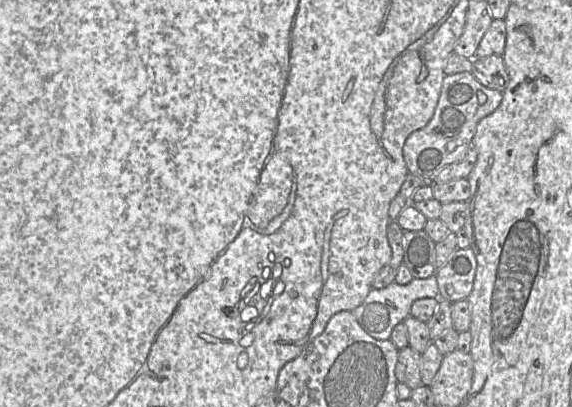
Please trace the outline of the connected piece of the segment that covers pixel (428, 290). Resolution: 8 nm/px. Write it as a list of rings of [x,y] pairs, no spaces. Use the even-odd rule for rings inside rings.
[[[436,276],[428,278],[414,278],[409,283],[402,285],[391,283],[384,288],[372,289],[365,300],[351,312],[361,327],[375,339],[389,340],[393,329],[410,315],[414,301],[420,298],[439,298],[440,291]]]

